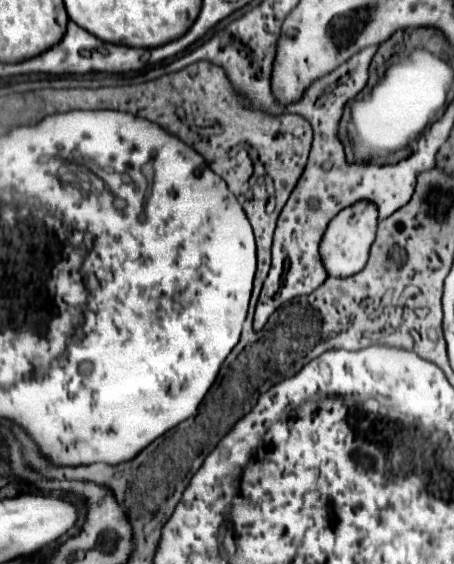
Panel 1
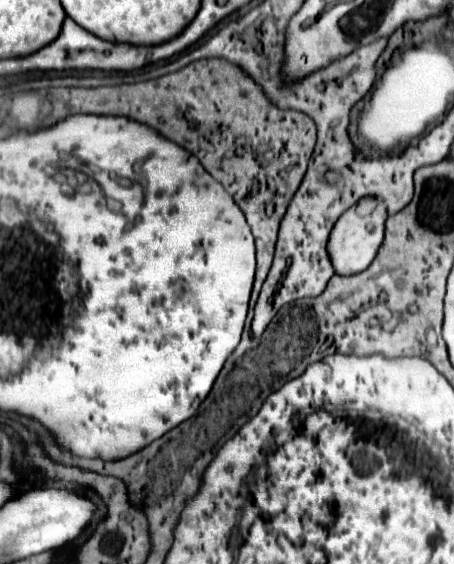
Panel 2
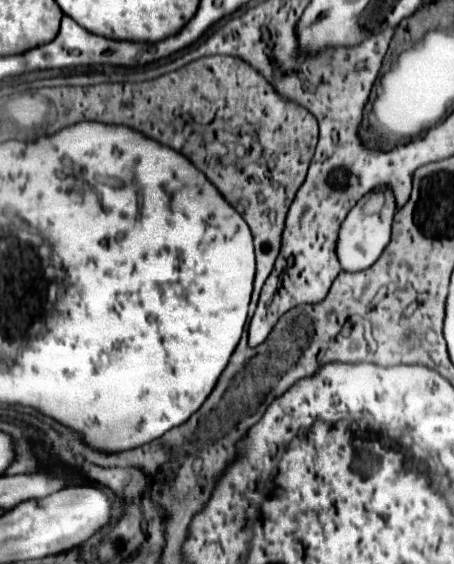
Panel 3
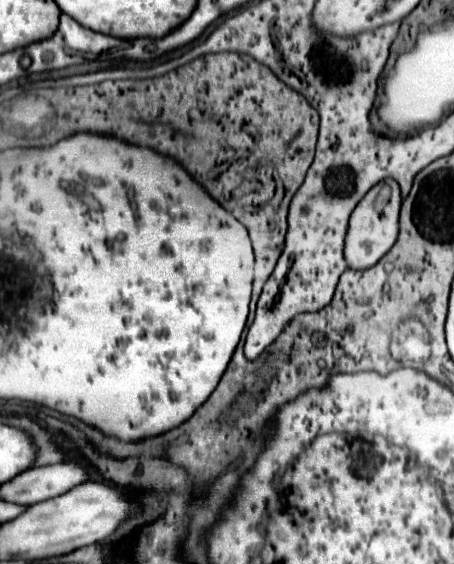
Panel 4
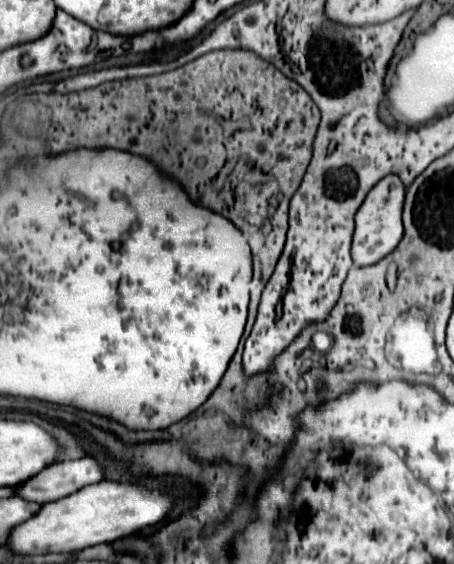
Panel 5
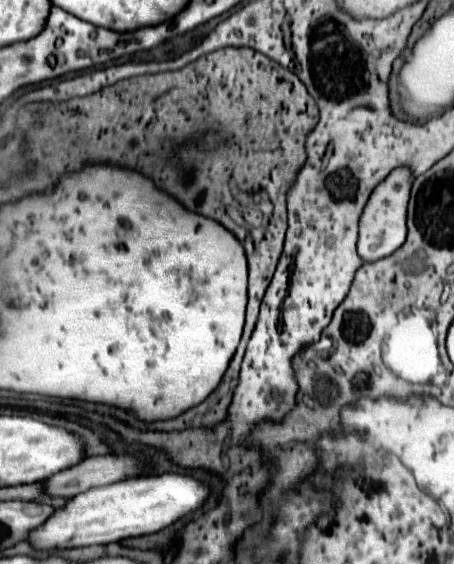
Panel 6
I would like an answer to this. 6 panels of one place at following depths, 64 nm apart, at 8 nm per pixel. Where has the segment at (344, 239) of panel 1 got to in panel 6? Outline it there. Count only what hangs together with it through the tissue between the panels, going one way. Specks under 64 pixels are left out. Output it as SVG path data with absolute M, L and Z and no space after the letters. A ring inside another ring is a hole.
M396 168L392 174L388 174L368 198L368 204L362 210L360 216L360 232L358 232L358 252L364 262L376 262L380 258L390 256L396 252L404 240L406 240L406 206L410 198L410 170L408 168Z

